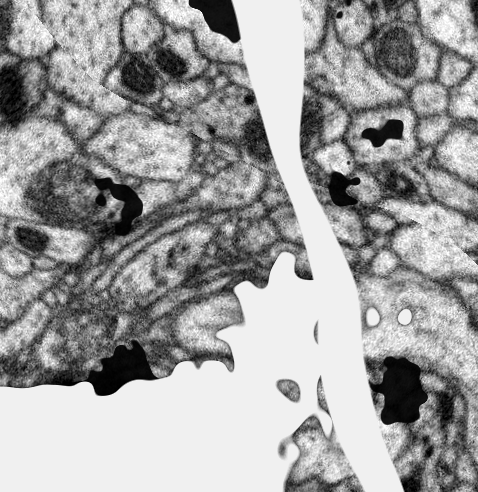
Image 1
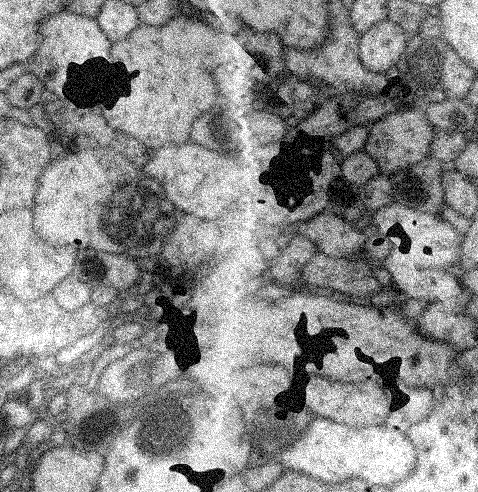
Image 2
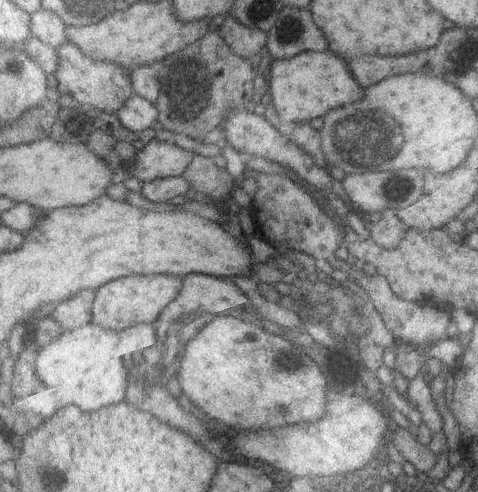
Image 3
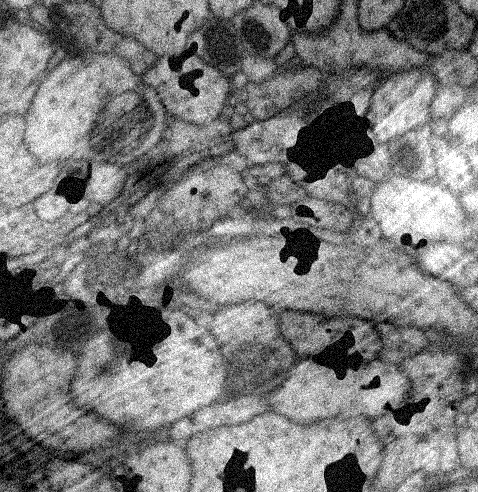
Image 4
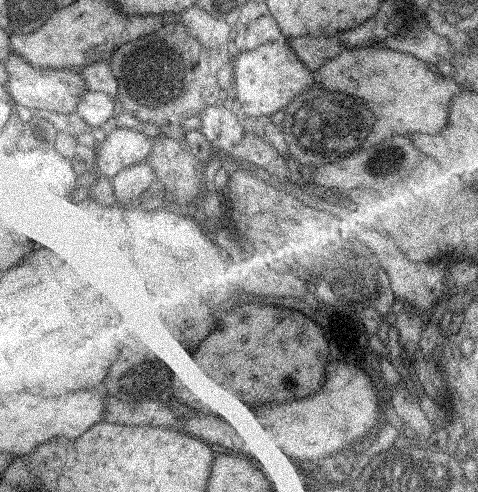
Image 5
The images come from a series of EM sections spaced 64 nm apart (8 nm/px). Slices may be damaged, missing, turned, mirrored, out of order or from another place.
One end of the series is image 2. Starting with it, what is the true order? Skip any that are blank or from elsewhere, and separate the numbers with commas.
2, 4, 1, 3, 5

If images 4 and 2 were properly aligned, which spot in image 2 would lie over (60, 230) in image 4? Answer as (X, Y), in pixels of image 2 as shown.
(84, 324)

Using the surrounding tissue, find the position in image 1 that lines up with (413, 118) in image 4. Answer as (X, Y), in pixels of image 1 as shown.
(395, 144)

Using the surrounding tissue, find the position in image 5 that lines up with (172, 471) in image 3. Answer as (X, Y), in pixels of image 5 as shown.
(169, 464)

